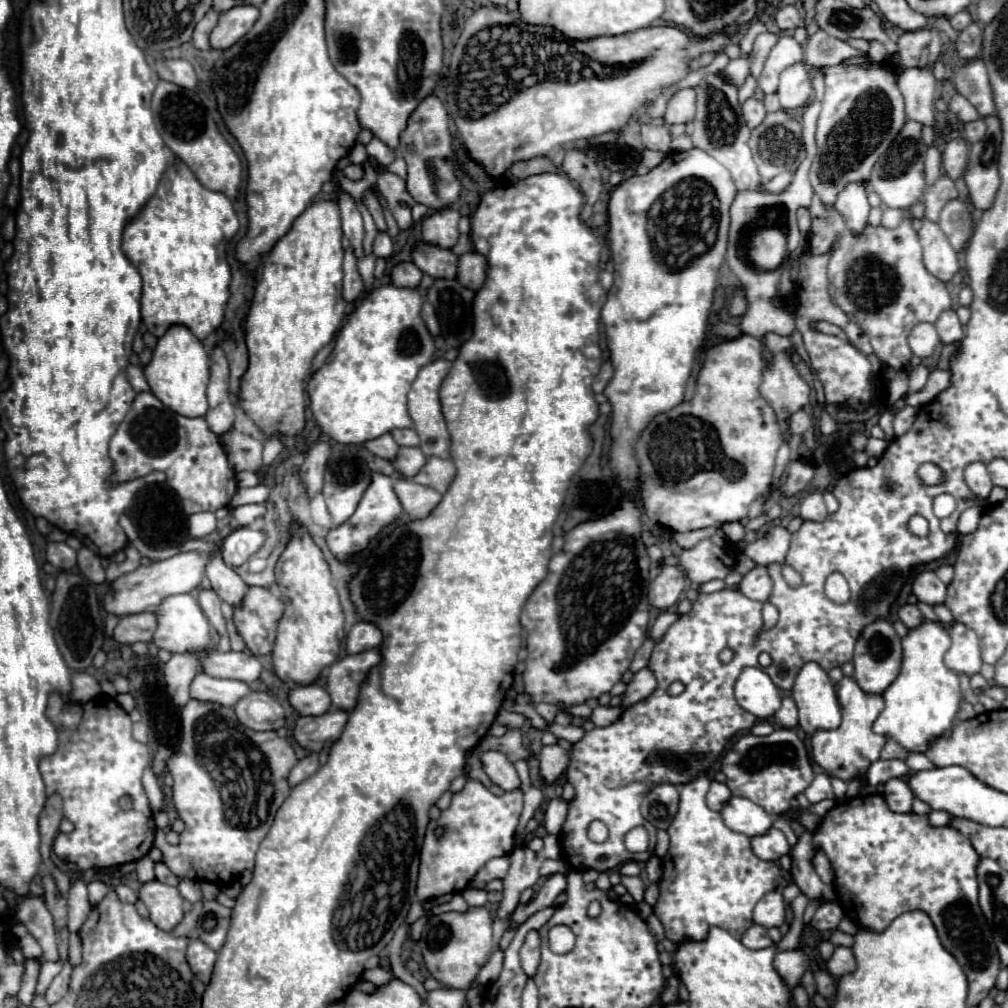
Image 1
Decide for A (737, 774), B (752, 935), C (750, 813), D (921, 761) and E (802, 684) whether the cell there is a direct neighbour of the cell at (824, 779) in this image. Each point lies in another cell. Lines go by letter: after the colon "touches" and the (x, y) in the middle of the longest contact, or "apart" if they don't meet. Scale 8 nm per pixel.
A: touches (810, 782)
B: apart
C: apart
D: apart
E: apart

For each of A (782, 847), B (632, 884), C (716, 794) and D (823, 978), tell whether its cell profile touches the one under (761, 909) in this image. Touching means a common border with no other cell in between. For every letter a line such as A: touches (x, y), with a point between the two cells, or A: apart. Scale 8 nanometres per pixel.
A: apart
B: apart
C: apart
D: apart

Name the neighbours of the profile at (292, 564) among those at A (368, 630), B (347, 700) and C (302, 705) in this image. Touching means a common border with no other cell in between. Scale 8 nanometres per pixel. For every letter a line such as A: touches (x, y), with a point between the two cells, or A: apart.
A: touches (343, 641)
B: touches (333, 663)
C: touches (306, 685)

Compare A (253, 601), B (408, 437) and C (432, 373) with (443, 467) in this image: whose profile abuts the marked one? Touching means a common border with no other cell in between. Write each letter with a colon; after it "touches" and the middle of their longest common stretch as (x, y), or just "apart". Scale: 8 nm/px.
A: apart
B: apart
C: touches (439, 457)

